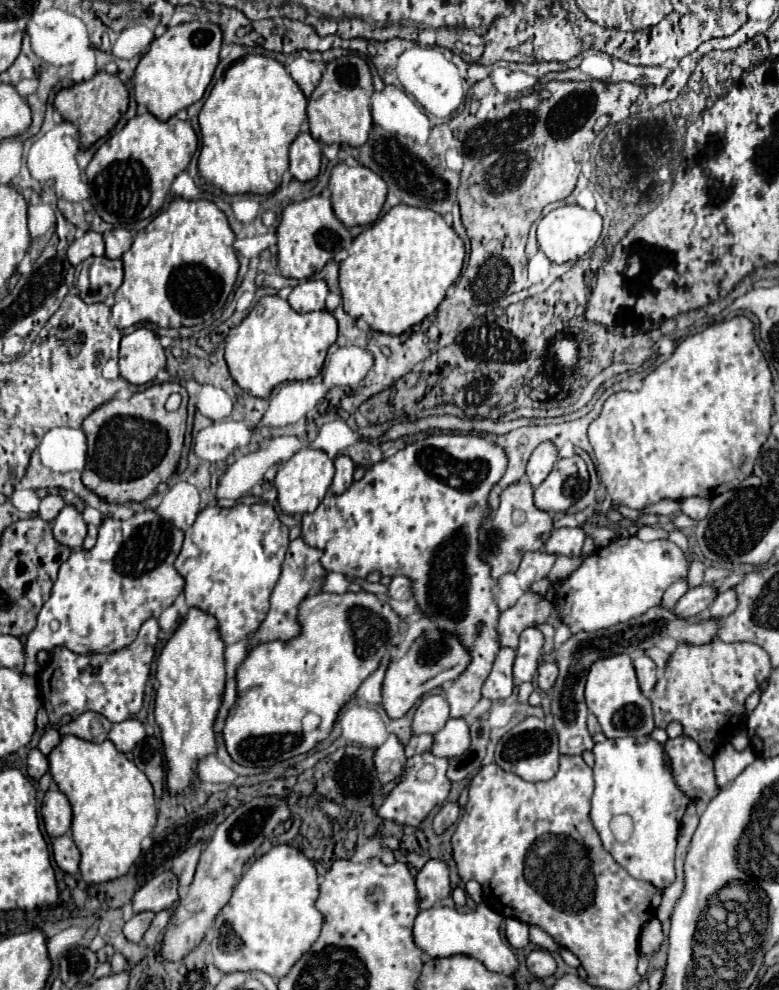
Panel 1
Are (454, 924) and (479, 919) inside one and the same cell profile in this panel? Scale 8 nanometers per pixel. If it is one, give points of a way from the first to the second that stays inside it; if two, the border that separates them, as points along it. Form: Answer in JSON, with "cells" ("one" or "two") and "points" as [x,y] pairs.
{"cells":"one","points":[[454,923]]}

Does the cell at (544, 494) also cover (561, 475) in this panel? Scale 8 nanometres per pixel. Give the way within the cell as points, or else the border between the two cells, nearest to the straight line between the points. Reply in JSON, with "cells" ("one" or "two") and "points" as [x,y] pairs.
{"cells":"one","points":[[556,489]]}

